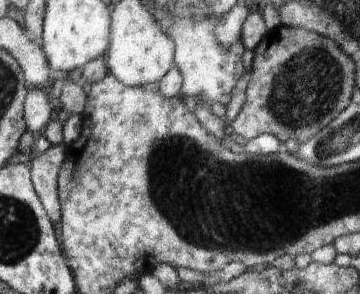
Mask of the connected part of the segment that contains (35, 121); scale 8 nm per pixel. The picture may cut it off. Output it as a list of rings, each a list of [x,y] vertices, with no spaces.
[[[31,88],[26,100],[26,121],[29,131],[38,137],[51,122],[51,91],[49,88]]]

